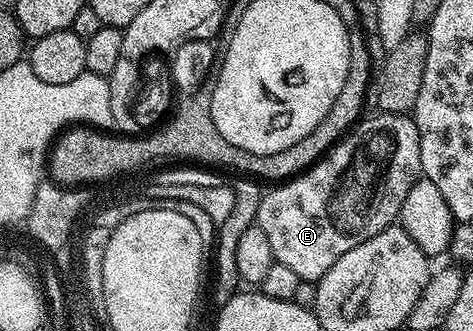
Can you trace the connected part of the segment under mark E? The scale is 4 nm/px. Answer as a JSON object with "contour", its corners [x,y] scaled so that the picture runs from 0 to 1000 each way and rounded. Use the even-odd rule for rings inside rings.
{"contour":[[[795,344],[786,360],[770,356],[753,372],[740,405],[719,420],[666,502],[655,505],[636,529],[626,529],[622,541],[609,541],[575,562],[581,568],[575,577],[567,574],[556,592],[548,622],[543,683],[560,692],[560,707],[569,716],[569,740],[577,740],[581,792],[611,801],[611,813],[619,813],[619,825],[628,825],[634,849],[649,849],[649,843],[672,849],[687,825],[696,825],[696,813],[704,813],[704,801],[712,801],[712,789],[721,789],[721,776],[729,776],[729,764],[738,764],[738,752],[755,752],[755,740],[763,740],[763,728],[780,728],[780,716],[797,716],[797,704],[829,683],[841,665],[844,634],[865,571],[873,571],[873,559],[890,538],[890,438],[886,435],[886,393],[875,356],[867,344]]]}

